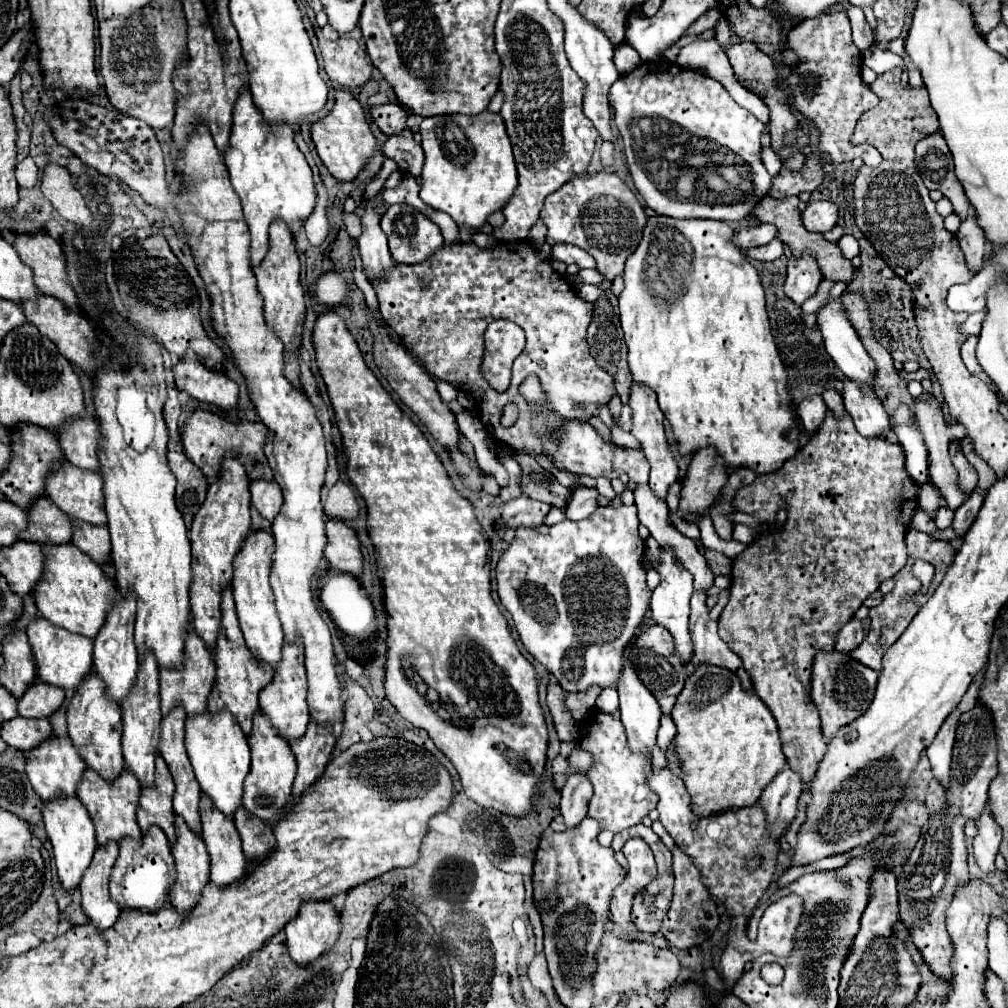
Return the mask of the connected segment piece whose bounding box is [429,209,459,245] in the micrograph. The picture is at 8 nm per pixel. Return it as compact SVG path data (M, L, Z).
M431 209L429 219L431 219L435 225L439 225L441 235L443 235L443 239L445 239L445 243L447 243L447 245L451 245L451 243L459 241L459 229L457 229L455 221L453 221L447 213L441 213L441 211Z

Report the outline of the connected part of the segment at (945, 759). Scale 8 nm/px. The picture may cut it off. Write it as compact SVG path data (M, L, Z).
M953 711L945 723L941 725L937 737L927 747L927 757L931 761L933 777L941 783L941 787L947 791L951 781L951 759L953 759L953 741L955 741L955 727L957 727L957 711Z

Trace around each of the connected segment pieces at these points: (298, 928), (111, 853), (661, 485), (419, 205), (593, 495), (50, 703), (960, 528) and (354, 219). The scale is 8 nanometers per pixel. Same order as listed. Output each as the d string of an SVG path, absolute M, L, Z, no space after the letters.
M329 901L305 903L295 921L287 923L287 949L291 959L305 967L327 953L341 931L341 921Z
M115 843L111 847L97 847L91 867L85 871L79 891L81 891L81 907L89 921L97 927L97 931L105 931L115 925L119 917L119 907L109 897L109 875L117 861Z
M637 381L631 383L629 405L631 405L631 409L633 409L633 429L631 429L631 433L633 433L633 437L641 443L641 449L643 449L647 461L651 463L649 485L651 485L655 497L665 501L669 487L677 481L679 469L677 469L675 457L673 457L673 453L671 453L671 449L669 449L669 443L667 443L667 439L665 439L665 433L663 433L663 419L665 419L665 417L663 417L663 411L661 411L659 405L657 405L657 395L655 395L655 391L653 391L651 387L643 387L643 383L637 383Z
M405 175L403 181L395 189L383 191L383 199L387 201L387 205L405 203L405 205L415 207L421 213L425 211L425 205L419 199L419 183L417 183L417 177L413 177L413 175Z
M577 487L573 489L571 499L567 501L565 517L567 519L583 519L589 517L599 507L599 493L595 487Z
M35 681L23 699L19 699L19 715L21 717L51 717L65 699L65 691L43 681Z
M975 489L973 493L969 493L967 501L963 501L963 505L955 511L955 519L953 519L953 527L955 527L955 533L957 537L963 537L967 533L967 529L971 527L971 523L975 521L975 515L979 511L983 503L983 495Z
M345 213L345 227L347 227L347 233L353 237L353 239L357 239L359 235L361 235L361 223L359 223L359 217L357 215L349 215L349 213Z

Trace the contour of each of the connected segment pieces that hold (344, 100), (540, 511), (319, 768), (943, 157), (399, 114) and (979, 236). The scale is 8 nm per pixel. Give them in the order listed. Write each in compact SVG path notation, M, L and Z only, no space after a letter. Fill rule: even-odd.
M339 91L335 95L335 107L333 111L323 117L321 121L311 125L311 137L315 143L315 149L323 161L323 165L329 169L329 173L339 181L353 181L367 165L367 161L377 151L377 139L371 133L369 121L365 117L363 107L353 99L349 91Z
M521 495L519 499L511 499L503 505L501 519L507 527L517 529L517 527L541 527L545 523L545 517L549 513L549 505L535 501L527 495Z
M309 723L303 739L291 747L297 759L297 777L291 793L293 801L297 801L323 775L335 743L337 741L333 735L327 735L327 731L319 731L315 723Z
M941 131L923 137L915 145L915 167L927 189L939 189L945 197L951 199L957 215L967 215L969 201L961 181L953 171L953 157Z
M399 103L373 105L369 111L371 111L371 117L375 119L377 127L385 135L395 135L395 133L403 131L405 121L407 121L407 113L405 113L405 109Z
M973 207L969 211L969 215L963 219L957 239L959 239L961 249L965 253L967 265L975 273L979 269L979 263L983 263L983 255L989 251L989 247L985 245L985 235L983 235L983 229L977 225L977 215L975 215Z

